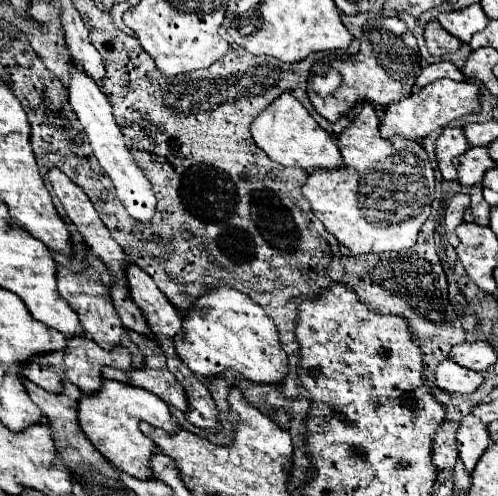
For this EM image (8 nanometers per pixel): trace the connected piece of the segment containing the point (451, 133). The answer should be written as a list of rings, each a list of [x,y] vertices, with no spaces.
[[[460,126],[446,128],[440,134],[440,138],[436,140],[436,158],[438,158],[438,166],[444,180],[456,178],[456,166],[452,160],[466,150],[468,150],[468,140]]]

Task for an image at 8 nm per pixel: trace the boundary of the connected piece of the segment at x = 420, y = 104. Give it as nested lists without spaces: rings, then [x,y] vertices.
[[[438,80],[434,84],[428,84],[412,92],[408,98],[390,104],[382,120],[382,136],[390,138],[394,134],[400,134],[412,140],[420,140],[432,134],[434,130],[448,126],[448,122],[468,116],[468,114],[476,114],[476,112],[480,112],[480,86],[478,84],[468,82],[468,80],[462,80],[462,82]]]

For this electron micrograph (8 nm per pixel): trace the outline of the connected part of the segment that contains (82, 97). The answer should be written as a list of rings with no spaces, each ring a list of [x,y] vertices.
[[[68,62],[68,72],[70,72],[70,86],[68,86],[70,106],[76,112],[84,132],[88,134],[88,140],[92,144],[92,150],[94,150],[100,166],[108,172],[110,180],[114,182],[116,194],[118,194],[120,202],[126,206],[128,214],[134,216],[136,220],[148,222],[152,218],[152,214],[154,214],[156,198],[154,198],[154,192],[150,190],[148,178],[138,170],[138,166],[134,164],[134,160],[130,156],[130,150],[128,150],[128,146],[124,142],[124,136],[122,136],[114,116],[112,116],[112,106],[110,106],[106,94],[100,90],[96,80],[90,74],[86,74],[86,70],[80,64]]]

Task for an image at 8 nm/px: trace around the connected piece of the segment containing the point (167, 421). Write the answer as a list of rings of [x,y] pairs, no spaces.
[[[102,378],[100,390],[92,394],[82,392],[76,412],[78,412],[78,424],[82,432],[102,452],[102,456],[114,466],[118,466],[120,470],[126,470],[128,474],[134,474],[138,478],[146,478],[146,474],[150,472],[146,462],[150,460],[150,454],[154,454],[156,450],[154,442],[150,442],[150,438],[146,438],[138,428],[138,422],[146,420],[152,426],[158,426],[166,432],[176,430],[176,422],[166,402],[162,402],[158,396],[154,396],[144,388],[130,386],[118,380],[108,380],[108,378]]]

